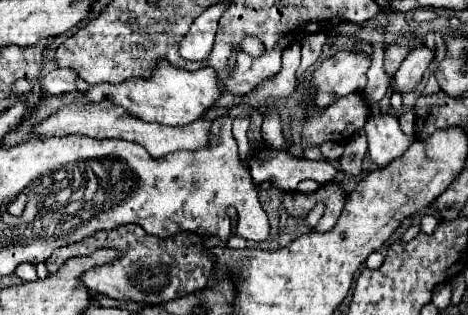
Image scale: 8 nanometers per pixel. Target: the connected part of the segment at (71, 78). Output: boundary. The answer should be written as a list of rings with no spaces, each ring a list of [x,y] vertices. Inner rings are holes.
[[[55,69],[45,75],[43,87],[51,95],[77,91],[77,73],[73,69]]]

